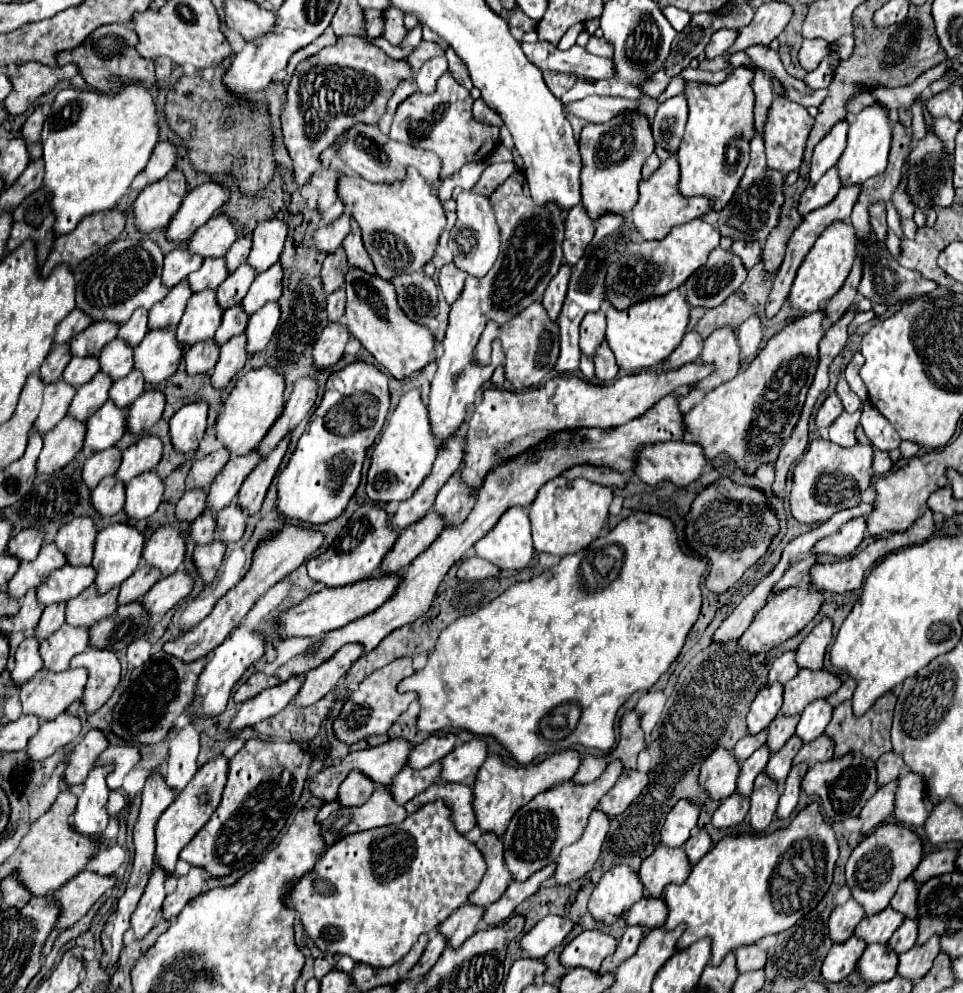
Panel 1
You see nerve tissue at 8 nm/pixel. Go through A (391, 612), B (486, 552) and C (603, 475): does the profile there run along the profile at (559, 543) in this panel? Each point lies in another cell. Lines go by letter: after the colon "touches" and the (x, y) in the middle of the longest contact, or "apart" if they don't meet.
A: touches (541, 487)
B: touches (531, 531)
C: touches (586, 479)

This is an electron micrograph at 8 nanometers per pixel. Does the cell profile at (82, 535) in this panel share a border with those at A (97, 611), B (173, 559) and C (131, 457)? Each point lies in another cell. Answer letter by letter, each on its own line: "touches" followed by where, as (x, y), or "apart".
A: apart
B: apart
C: apart

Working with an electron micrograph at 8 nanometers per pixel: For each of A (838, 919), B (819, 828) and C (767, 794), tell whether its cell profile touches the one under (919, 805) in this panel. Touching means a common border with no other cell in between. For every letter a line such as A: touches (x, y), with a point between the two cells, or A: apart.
A: apart
B: apart
C: apart

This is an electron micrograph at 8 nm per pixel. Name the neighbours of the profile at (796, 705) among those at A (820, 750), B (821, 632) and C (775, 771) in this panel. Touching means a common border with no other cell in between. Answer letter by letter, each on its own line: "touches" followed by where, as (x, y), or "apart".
A: apart
B: touches (810, 669)
C: apart

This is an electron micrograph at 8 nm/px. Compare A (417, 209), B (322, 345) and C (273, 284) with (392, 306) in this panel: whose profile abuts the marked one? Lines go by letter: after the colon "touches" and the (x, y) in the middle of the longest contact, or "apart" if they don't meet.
A: touches (382, 278)
B: touches (347, 328)
C: apart

